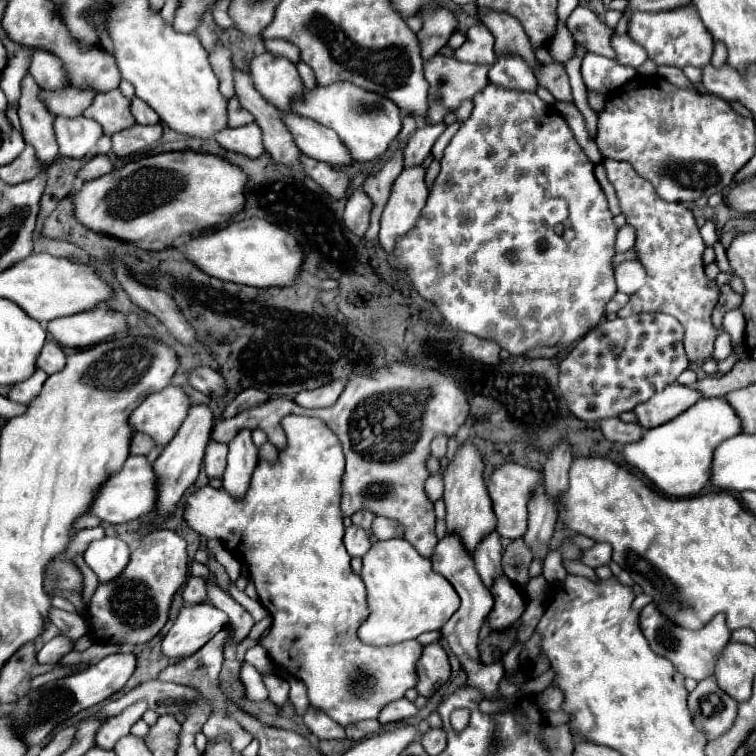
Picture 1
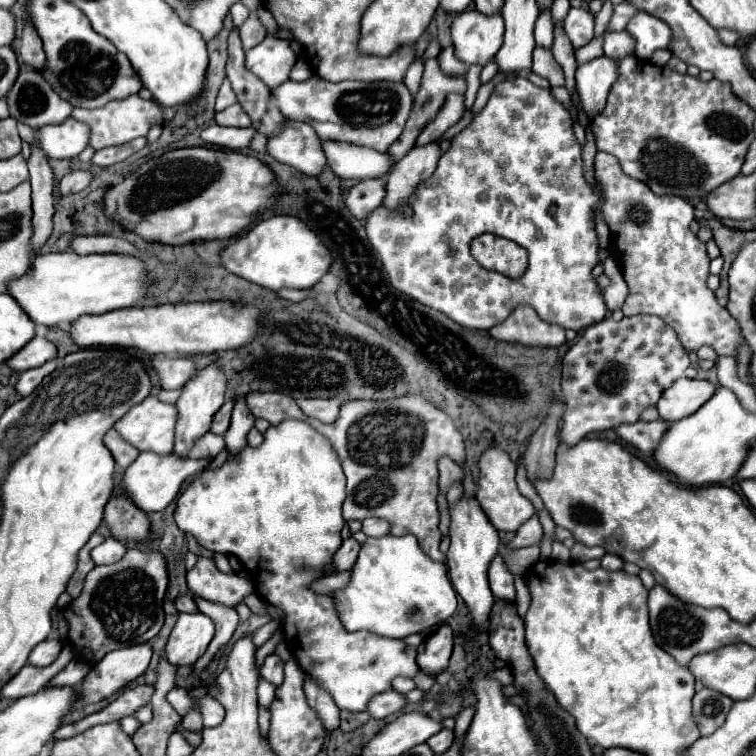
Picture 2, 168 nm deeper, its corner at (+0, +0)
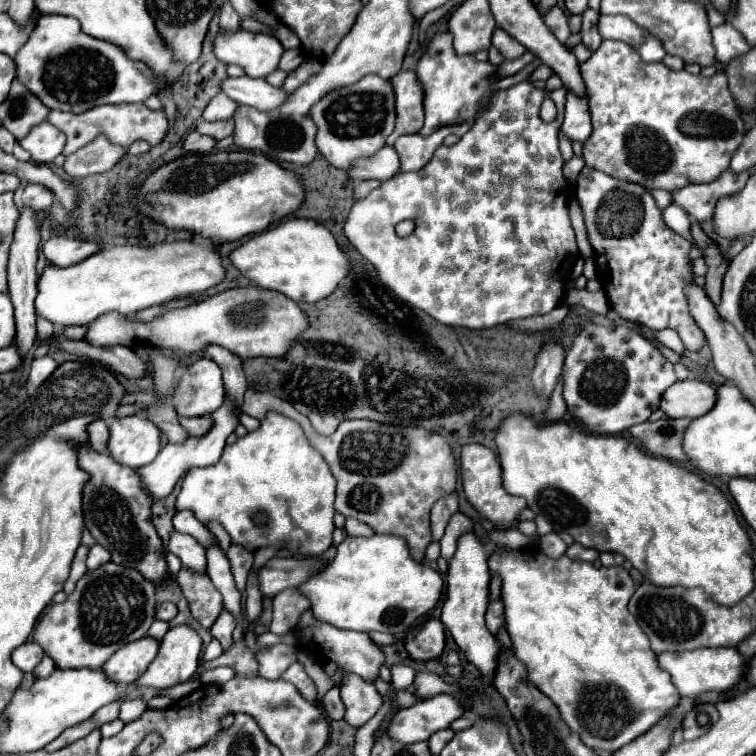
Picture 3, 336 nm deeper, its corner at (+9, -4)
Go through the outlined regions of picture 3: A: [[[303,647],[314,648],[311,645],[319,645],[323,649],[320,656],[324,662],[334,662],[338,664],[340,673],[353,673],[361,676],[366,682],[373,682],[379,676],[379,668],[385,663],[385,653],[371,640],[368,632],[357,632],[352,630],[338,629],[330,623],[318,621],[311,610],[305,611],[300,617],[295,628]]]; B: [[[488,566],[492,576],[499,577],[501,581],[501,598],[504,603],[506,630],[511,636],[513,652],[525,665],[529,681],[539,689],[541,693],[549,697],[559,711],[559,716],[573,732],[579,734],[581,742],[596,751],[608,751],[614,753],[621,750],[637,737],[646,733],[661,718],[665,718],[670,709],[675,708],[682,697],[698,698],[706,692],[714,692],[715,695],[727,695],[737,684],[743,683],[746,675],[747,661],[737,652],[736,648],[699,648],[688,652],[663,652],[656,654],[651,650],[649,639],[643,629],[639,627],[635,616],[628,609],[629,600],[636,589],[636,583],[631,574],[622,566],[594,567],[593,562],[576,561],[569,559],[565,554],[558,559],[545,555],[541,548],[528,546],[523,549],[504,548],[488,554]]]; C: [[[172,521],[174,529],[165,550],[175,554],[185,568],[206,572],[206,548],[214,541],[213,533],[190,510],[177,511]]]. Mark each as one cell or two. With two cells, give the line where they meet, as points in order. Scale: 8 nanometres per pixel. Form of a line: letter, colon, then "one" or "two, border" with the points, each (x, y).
A: one
B: two, border (657, 654), (656, 662), (658, 666), (668, 674), (681, 698)
C: two, border (174, 528), (181, 532), (187, 532), (205, 548)

